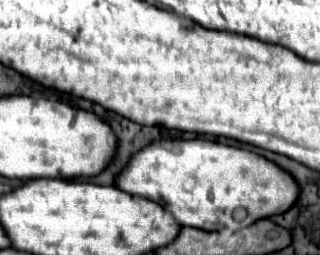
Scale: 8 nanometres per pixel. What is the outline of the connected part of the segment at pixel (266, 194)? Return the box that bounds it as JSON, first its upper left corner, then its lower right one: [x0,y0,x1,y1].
[116,140,298,232]

